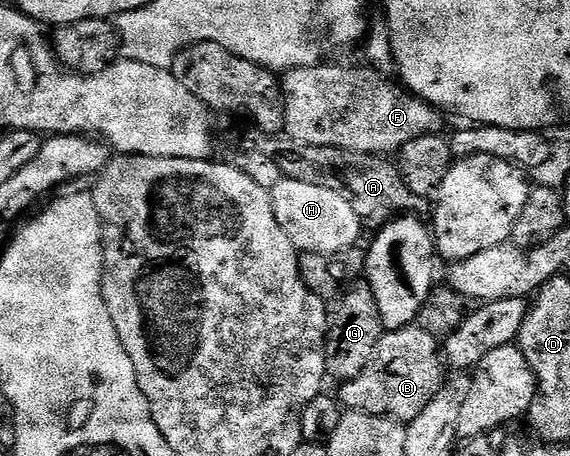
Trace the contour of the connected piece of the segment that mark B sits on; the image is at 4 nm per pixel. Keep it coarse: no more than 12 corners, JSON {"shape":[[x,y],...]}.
{"shape":[[382,336],[346,410],[414,421],[447,380],[438,338]]}

